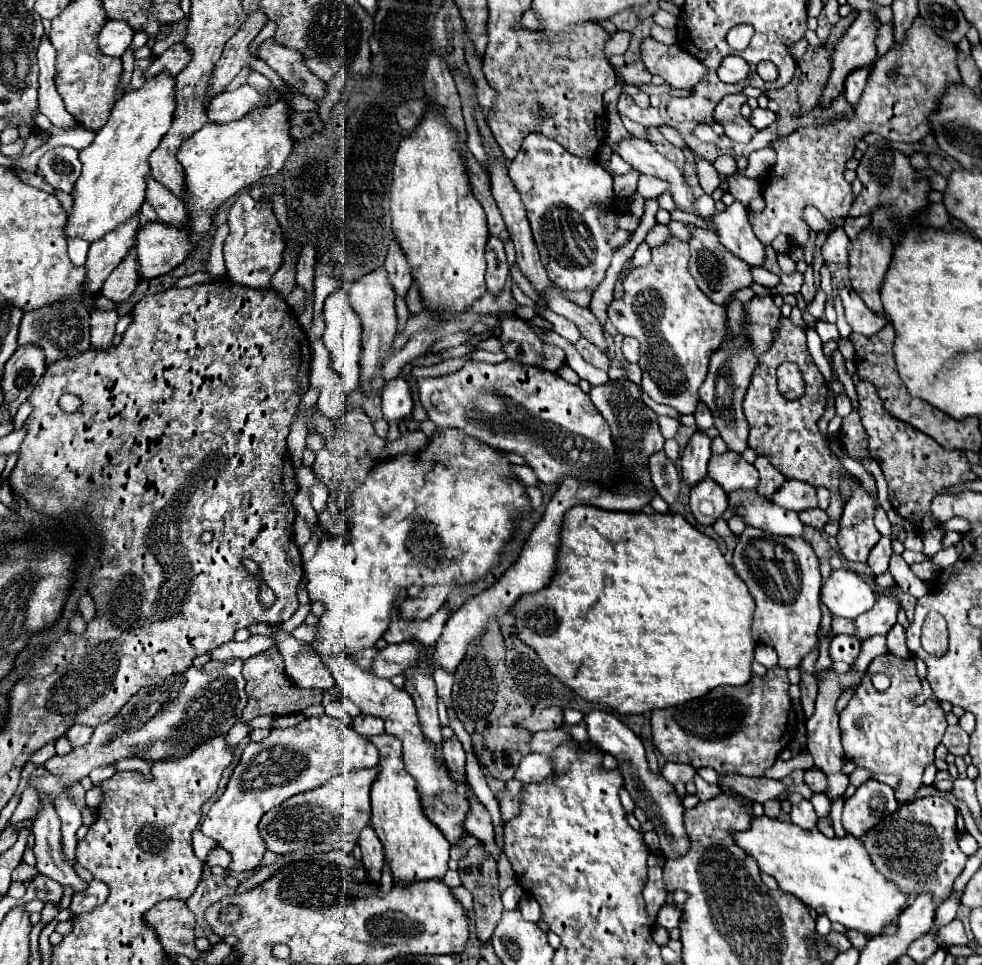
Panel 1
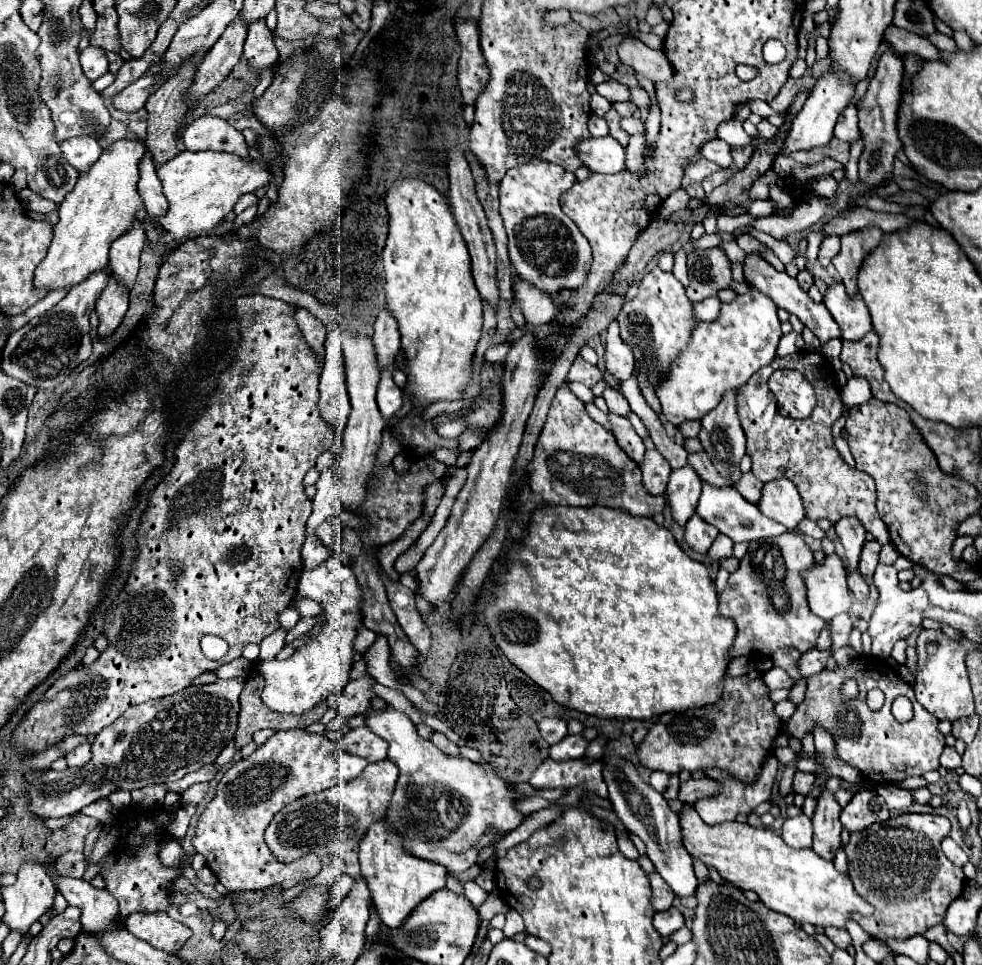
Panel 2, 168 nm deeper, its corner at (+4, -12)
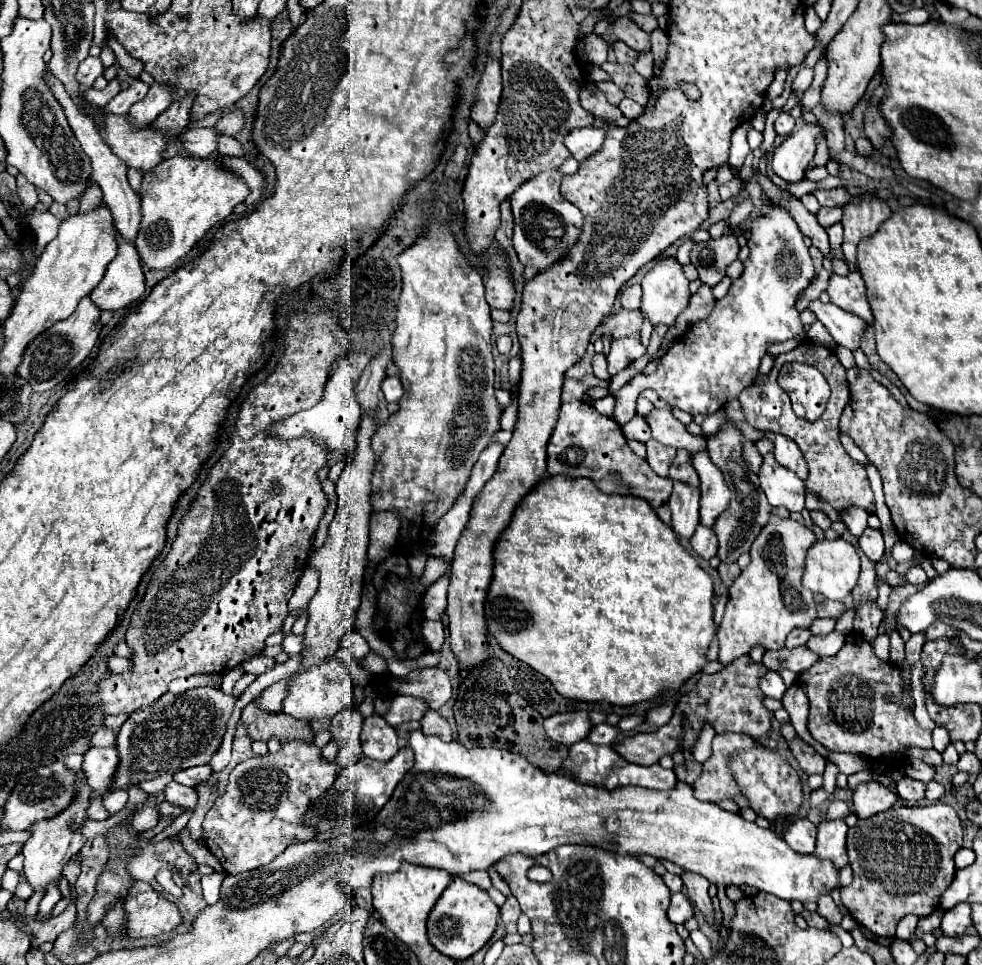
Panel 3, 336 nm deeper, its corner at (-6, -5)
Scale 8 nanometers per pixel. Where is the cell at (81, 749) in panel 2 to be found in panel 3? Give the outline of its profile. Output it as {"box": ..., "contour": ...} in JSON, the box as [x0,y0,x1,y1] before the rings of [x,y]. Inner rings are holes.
{"box":[84,748,116,800],"contour":[[[90,748],[84,754],[84,772],[92,786],[92,798],[102,800],[112,792],[112,774],[116,774],[116,748]]]}

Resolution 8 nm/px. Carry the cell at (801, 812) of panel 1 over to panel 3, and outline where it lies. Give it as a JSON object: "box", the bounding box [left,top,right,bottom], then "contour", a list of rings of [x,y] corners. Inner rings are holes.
{"box":[784,818,816,854],"contour":[[[796,818],[788,824],[784,840],[798,854],[812,854],[816,842],[816,826],[808,818]]]}

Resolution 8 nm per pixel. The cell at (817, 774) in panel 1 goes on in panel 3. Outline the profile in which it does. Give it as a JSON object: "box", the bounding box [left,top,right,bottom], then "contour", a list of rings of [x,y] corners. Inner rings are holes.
{"box":[788,738,826,774],"contour":[[[794,738],[792,742],[788,742],[788,746],[806,774],[824,774],[826,760],[808,742],[804,742],[802,738]]]}

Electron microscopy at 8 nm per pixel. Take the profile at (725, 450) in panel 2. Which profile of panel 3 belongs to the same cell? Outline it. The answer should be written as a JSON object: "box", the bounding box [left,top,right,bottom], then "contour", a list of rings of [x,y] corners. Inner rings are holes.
{"box":[708,426,790,562],"contour":[[[724,426],[716,436],[708,438],[708,454],[710,454],[712,462],[714,462],[714,466],[724,474],[724,480],[728,480],[728,488],[732,490],[732,502],[730,502],[728,510],[724,514],[720,514],[720,518],[712,526],[712,530],[714,530],[716,538],[718,538],[718,558],[722,562],[736,562],[740,554],[748,552],[754,538],[764,528],[764,524],[768,522],[772,512],[776,512],[780,518],[790,516],[788,510],[772,508],[768,504],[764,492],[760,490],[758,476],[754,472],[750,472],[748,466],[744,464],[742,440],[744,440],[744,436],[734,426]]]}

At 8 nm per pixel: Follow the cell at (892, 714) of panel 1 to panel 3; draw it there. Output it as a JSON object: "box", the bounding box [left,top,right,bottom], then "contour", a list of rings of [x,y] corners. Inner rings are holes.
{"box":[796,632,932,760],"contour":[[[856,632],[846,636],[846,644],[836,656],[818,658],[812,670],[798,674],[796,684],[806,692],[810,702],[808,732],[830,752],[854,752],[870,760],[892,760],[904,746],[932,748],[930,732],[922,730],[912,712],[886,702],[884,694],[902,692],[898,666],[876,658],[872,646]]]}

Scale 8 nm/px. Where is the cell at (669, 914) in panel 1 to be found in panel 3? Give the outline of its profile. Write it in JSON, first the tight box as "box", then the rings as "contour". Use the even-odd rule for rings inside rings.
{"box":[668,892,694,924],"contour":[[[682,892],[672,894],[670,908],[668,908],[668,918],[670,918],[674,924],[684,924],[688,918],[692,918],[692,914],[694,914],[694,910],[692,910],[690,900],[688,900]]]}

